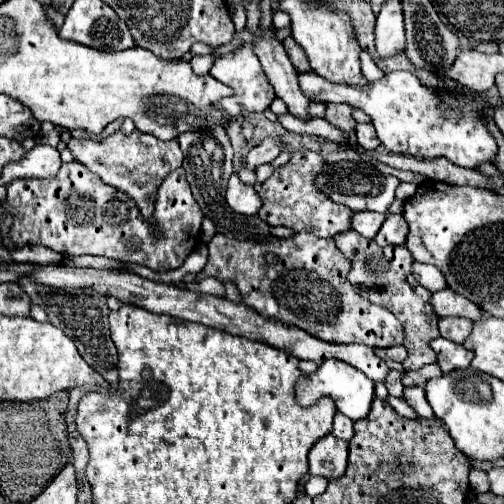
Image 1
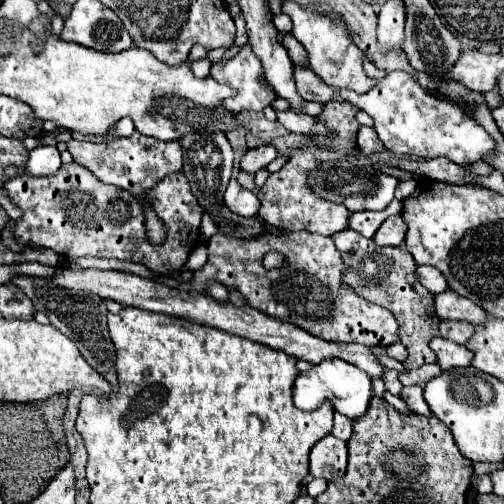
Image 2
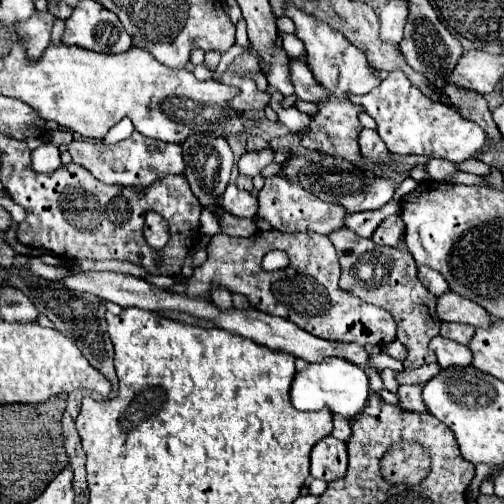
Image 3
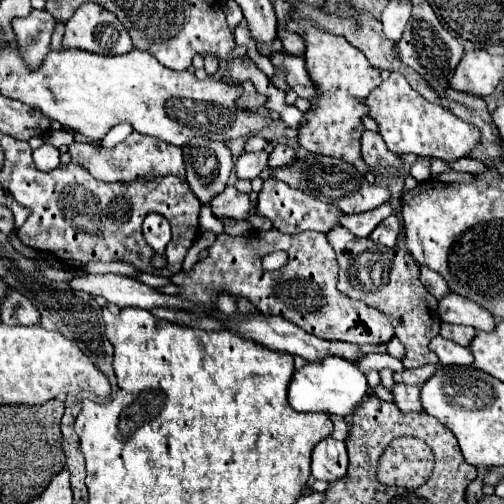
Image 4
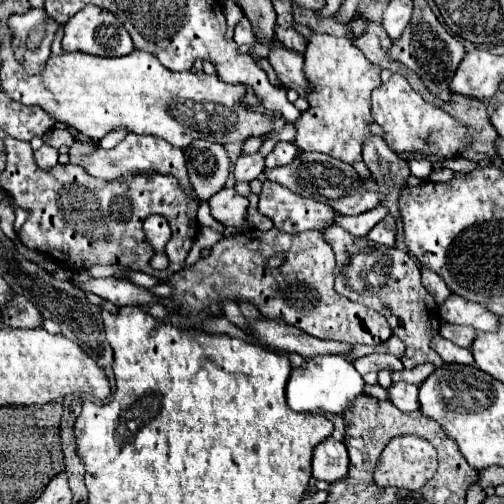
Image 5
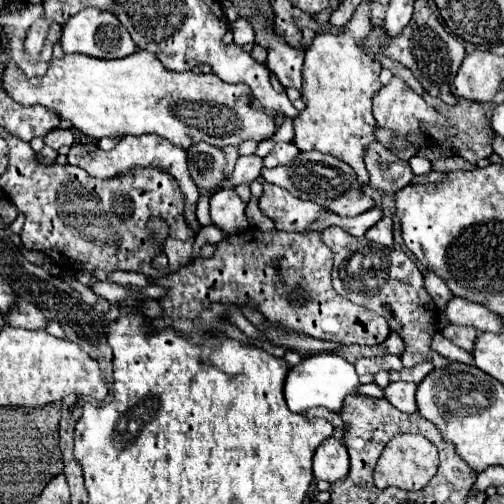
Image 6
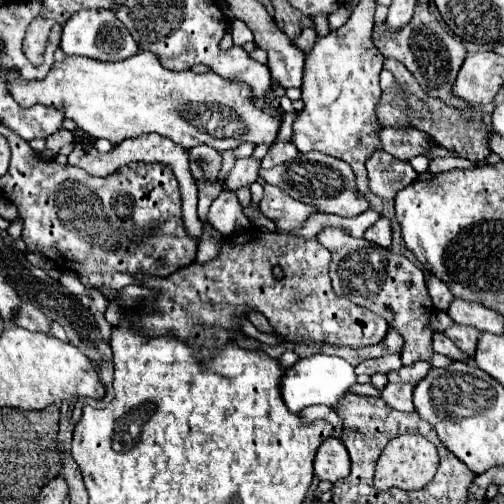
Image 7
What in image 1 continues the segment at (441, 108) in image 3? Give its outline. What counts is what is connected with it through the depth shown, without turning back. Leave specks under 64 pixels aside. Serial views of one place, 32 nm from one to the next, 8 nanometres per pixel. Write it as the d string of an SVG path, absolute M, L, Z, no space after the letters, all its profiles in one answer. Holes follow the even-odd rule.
M306 72L300 74L300 88L304 88L304 94L310 100L320 100L320 102L344 102L352 108L364 110L376 128L378 140L388 152L394 154L404 154L404 156L414 156L418 160L434 160L434 158L446 158L456 166L476 170L478 166L486 162L494 162L498 146L494 136L488 132L484 124L484 116L494 114L494 106L484 94L472 92L472 90L454 90L454 88L430 88L424 86L412 72L388 72L384 78L370 82L366 86L350 86L350 84L334 84L316 72Z

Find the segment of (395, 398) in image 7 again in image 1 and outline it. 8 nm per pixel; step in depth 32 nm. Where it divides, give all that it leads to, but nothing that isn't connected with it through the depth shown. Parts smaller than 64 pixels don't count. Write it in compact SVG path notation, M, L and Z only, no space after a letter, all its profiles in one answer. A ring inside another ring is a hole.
M420 386L404 388L404 400L418 412L420 418L434 418L434 412L426 400L426 392Z

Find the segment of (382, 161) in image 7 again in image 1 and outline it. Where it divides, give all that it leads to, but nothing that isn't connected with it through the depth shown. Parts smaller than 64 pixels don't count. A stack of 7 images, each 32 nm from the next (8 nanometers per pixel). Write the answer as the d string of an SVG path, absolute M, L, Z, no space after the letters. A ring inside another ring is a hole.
M372 122L356 124L356 136L358 136L358 144L364 150L376 150L380 146L380 140L376 138L376 130L374 130Z

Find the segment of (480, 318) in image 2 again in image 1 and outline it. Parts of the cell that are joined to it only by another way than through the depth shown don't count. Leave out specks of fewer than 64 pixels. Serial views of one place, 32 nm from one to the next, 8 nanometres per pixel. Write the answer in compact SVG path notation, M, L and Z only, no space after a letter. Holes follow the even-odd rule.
M450 288L438 290L432 294L430 304L434 308L434 312L444 318L444 316L462 316L462 318L470 318L470 320L480 320L482 318L482 310L472 304L468 298L452 292Z

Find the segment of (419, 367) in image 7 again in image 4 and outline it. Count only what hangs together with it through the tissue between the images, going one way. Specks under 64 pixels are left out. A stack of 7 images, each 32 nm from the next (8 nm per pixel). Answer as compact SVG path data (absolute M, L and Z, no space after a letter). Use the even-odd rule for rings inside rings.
M424 364L420 368L414 368L414 370L402 370L402 372L396 372L394 374L394 380L396 382L402 382L402 384L416 384L416 386L422 386L428 378L432 378L438 370L438 364Z

